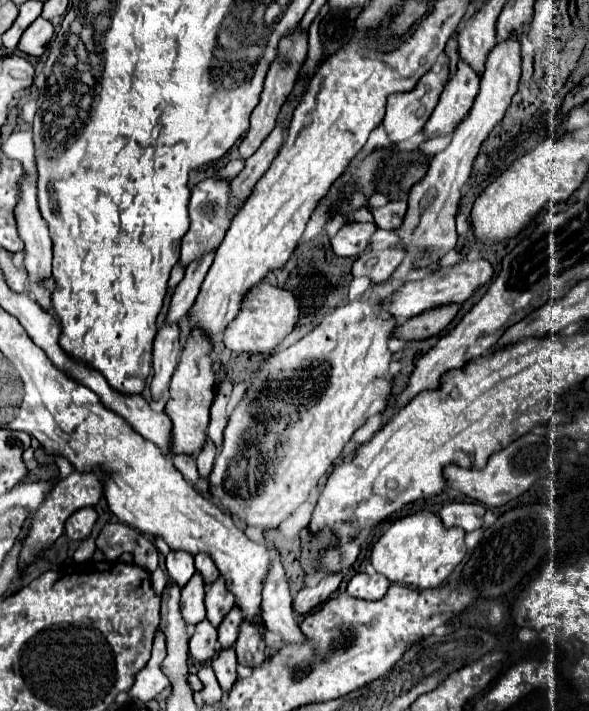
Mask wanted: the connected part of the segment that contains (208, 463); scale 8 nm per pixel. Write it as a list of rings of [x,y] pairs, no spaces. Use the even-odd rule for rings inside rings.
[[[206,440],[206,446],[202,448],[202,452],[196,456],[196,464],[198,464],[198,474],[202,478],[208,478],[212,464],[214,464],[214,456],[216,456],[216,448],[210,440]]]

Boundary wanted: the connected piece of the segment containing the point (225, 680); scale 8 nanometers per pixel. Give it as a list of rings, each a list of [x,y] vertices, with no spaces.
[[[232,648],[228,650],[222,650],[214,660],[212,660],[212,668],[216,672],[216,678],[218,678],[218,684],[224,692],[230,690],[230,686],[234,686],[234,682],[238,680],[238,672],[236,672],[236,666],[238,666],[238,660],[236,660],[236,654]]]

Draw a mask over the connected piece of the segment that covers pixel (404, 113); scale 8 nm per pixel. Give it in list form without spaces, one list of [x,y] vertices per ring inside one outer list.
[[[444,58],[418,80],[418,86],[414,90],[408,90],[408,94],[392,94],[388,98],[388,110],[386,110],[386,116],[384,116],[382,124],[384,124],[384,128],[388,132],[388,138],[392,142],[402,142],[402,140],[414,136],[416,132],[422,132],[426,120],[430,118],[430,114],[436,108],[438,98],[444,90],[446,74],[450,74],[450,70],[446,70],[446,58]]]

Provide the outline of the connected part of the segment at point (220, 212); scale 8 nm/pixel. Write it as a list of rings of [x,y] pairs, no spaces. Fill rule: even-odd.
[[[212,176],[212,178],[198,182],[192,188],[192,196],[190,196],[190,204],[188,204],[190,230],[182,238],[180,266],[186,268],[196,258],[202,258],[208,252],[214,252],[220,246],[220,242],[222,242],[222,238],[230,226],[230,208],[228,208],[230,206],[230,180],[234,180],[234,178]],[[196,240],[198,240],[198,244],[196,244]]]

